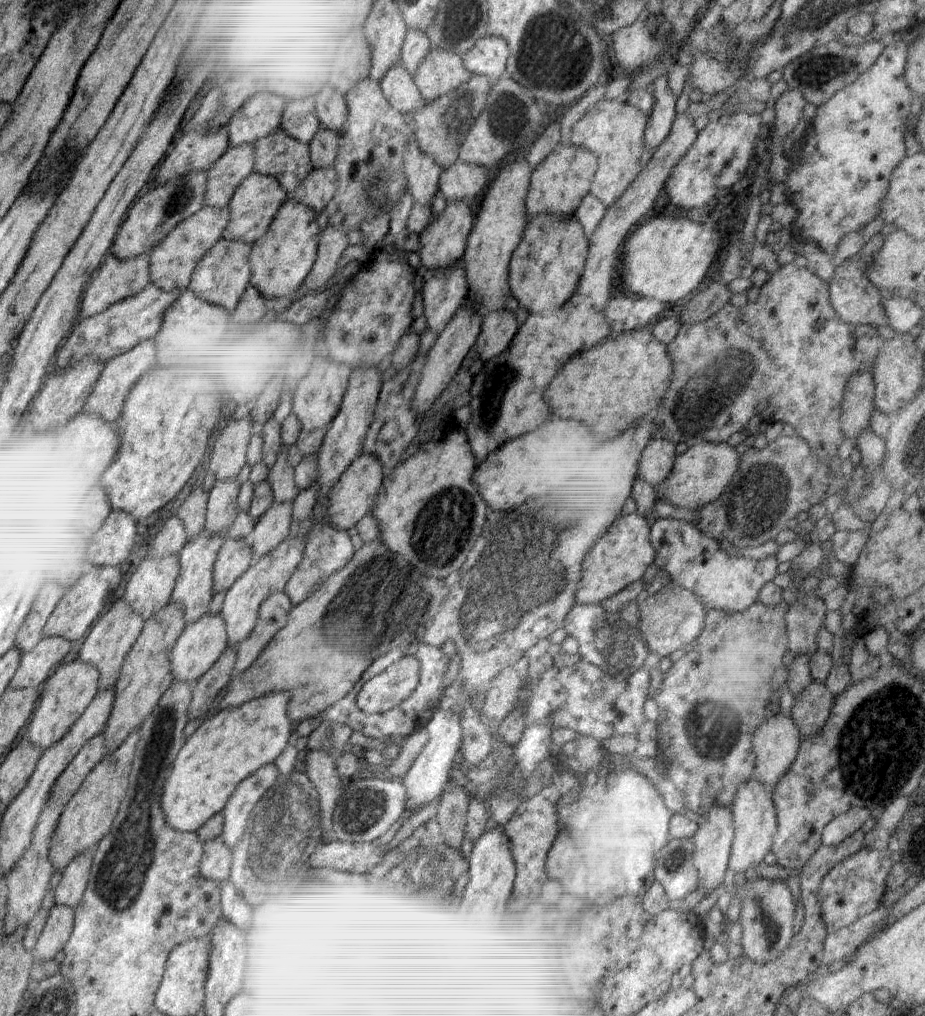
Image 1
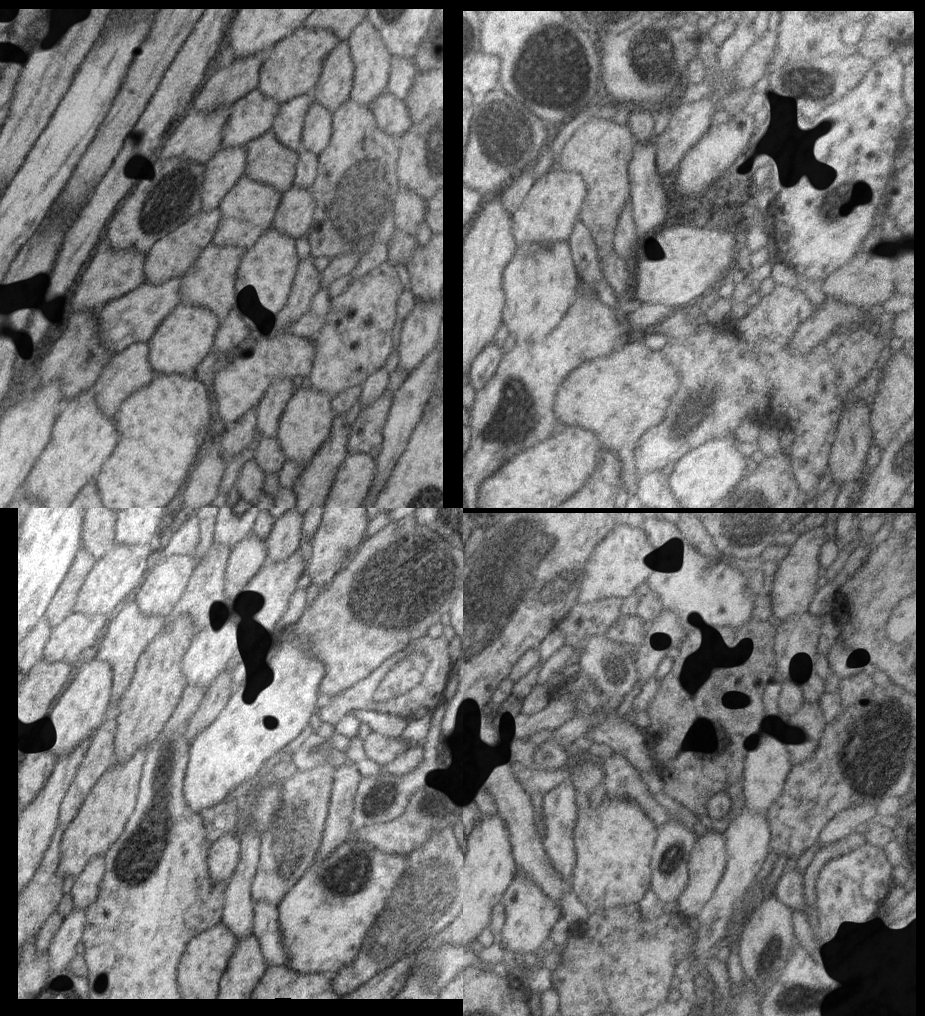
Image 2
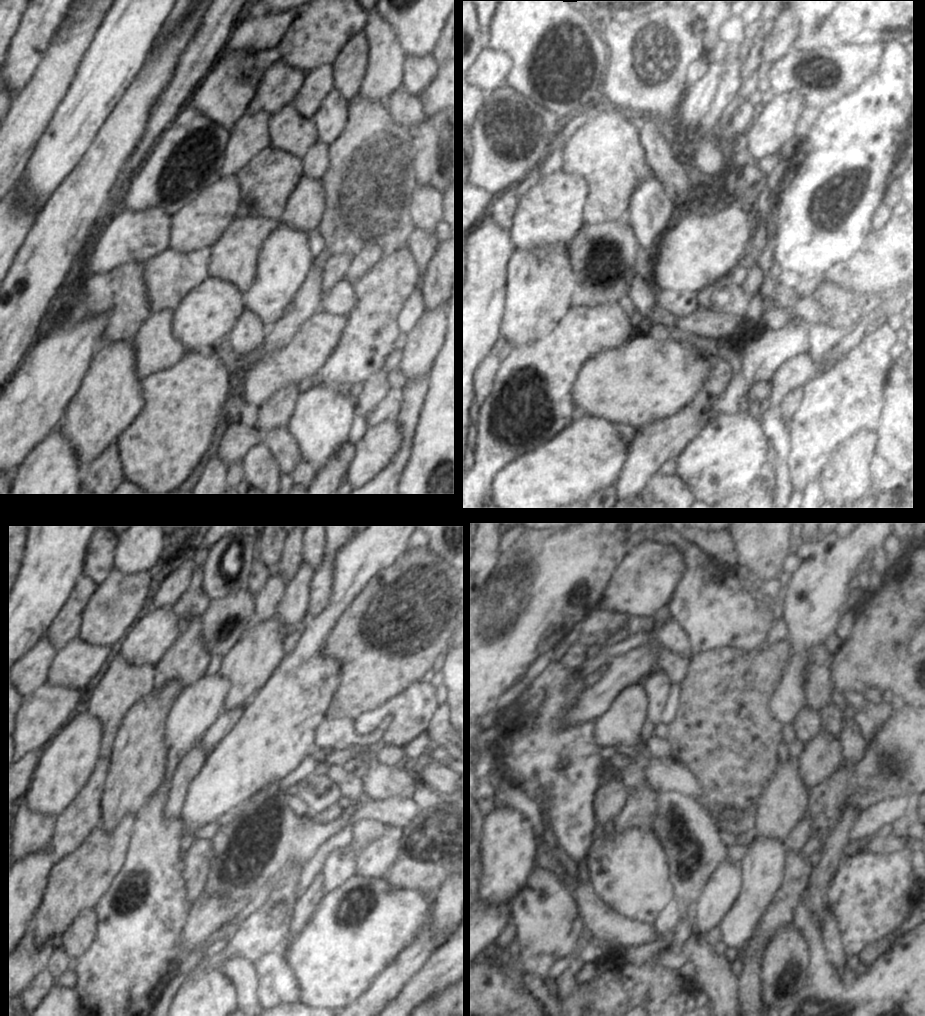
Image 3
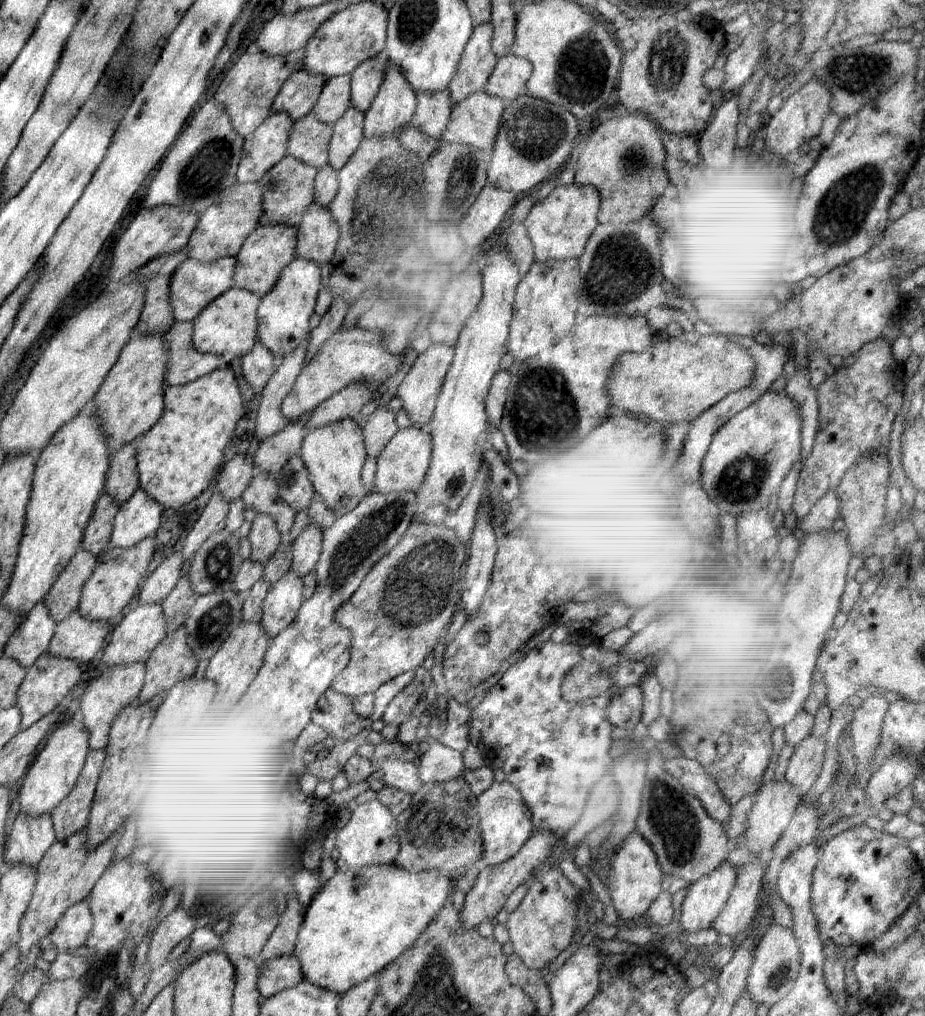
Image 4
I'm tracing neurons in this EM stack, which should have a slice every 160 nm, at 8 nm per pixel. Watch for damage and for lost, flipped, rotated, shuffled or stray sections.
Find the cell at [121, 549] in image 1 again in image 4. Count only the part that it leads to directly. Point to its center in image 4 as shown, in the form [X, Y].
[139, 519]

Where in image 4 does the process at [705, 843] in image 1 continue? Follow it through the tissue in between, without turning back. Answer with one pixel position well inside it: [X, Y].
[705, 899]

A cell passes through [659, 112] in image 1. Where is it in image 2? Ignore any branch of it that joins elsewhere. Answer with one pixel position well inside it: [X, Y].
[649, 203]

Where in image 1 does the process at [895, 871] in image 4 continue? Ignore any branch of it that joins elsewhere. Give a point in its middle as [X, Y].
[854, 888]

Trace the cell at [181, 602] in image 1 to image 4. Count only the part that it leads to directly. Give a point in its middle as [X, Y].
[172, 661]

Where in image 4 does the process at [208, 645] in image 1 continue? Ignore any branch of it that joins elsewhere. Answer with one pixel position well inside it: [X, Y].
[185, 705]

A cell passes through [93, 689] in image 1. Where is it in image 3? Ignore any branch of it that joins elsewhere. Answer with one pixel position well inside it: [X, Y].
[67, 765]

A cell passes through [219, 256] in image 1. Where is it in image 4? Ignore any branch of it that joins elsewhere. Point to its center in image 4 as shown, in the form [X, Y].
[266, 251]

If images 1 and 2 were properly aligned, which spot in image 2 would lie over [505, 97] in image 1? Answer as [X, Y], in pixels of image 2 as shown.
[493, 107]

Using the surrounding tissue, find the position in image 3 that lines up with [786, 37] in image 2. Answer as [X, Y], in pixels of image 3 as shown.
[786, 27]

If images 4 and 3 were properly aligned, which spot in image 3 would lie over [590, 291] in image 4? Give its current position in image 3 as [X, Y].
[578, 291]

